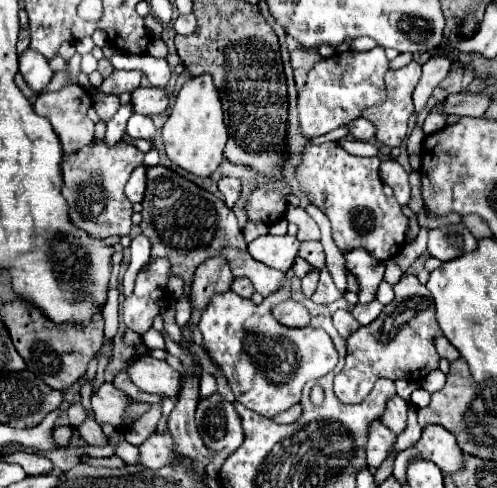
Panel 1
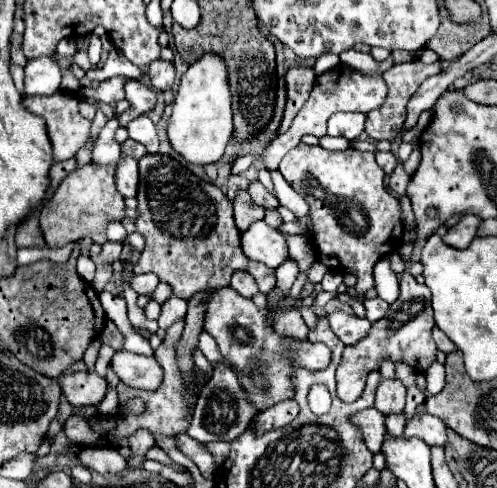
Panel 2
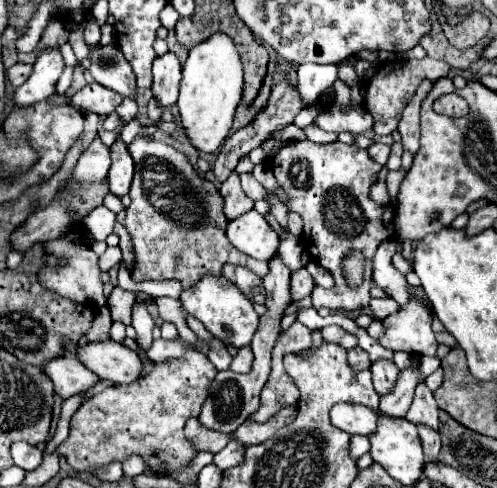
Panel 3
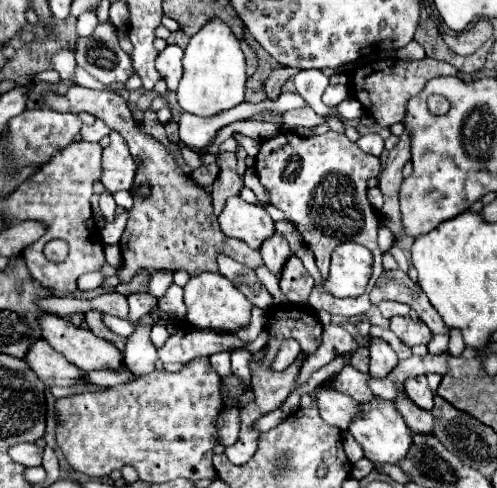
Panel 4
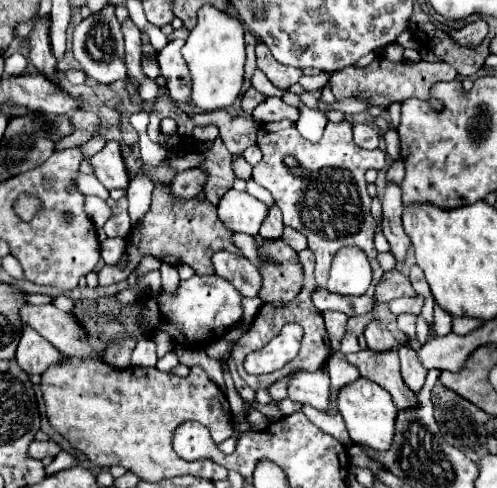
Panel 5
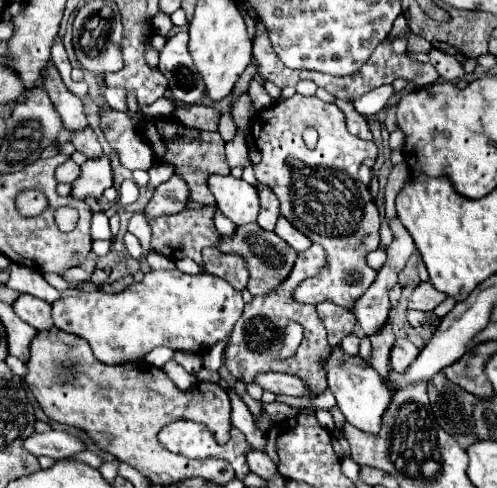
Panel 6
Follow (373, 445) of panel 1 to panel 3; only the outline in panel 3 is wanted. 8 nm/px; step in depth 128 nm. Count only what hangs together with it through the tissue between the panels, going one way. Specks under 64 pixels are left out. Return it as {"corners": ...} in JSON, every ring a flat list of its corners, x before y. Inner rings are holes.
{"corners":[[334,404,330,410,330,420,336,424,336,428,348,432,348,434,362,434,368,436,376,430,376,418,378,412,358,406,358,404]]}

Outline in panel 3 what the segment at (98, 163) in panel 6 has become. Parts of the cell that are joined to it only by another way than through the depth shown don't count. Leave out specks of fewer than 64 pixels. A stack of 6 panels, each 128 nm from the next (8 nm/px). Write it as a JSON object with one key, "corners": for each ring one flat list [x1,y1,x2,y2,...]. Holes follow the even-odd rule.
{"corners":[[124,98,122,100,122,104,116,108,116,112,118,112,118,116,120,116,120,120,122,120,122,124,118,126,118,132,136,116,136,112,138,112,138,106,136,106,136,102,132,100,132,98],[118,140,110,146,110,158,112,158,112,166,108,172,108,186,110,192,116,196,124,196,128,194,130,182,132,182,132,174,134,174,134,162,130,152,126,150,126,144]]}

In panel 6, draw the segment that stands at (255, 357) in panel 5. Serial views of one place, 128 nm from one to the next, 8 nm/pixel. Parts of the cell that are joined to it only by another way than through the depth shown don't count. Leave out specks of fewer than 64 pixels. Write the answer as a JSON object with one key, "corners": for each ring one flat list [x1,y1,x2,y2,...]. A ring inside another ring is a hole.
{"corners":[[288,324,286,328,286,336,284,336,284,348,282,348,282,356,292,356,292,352,298,348,302,340,302,328,300,324]]}

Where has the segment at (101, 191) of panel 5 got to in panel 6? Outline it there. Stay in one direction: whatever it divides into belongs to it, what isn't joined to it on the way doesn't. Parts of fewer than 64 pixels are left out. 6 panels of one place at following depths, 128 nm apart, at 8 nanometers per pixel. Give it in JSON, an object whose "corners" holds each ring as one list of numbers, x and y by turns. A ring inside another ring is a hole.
{"corners":[[66,160,60,168,56,168,56,180,58,182,72,182,80,172,80,166,74,160]]}

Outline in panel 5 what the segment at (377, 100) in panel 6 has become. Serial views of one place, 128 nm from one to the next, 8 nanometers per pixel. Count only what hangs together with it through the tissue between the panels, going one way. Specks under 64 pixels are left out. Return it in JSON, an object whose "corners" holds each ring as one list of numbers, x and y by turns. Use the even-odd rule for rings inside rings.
{"corners":[[348,98,348,100,342,100,342,102,334,102,332,106,320,102,320,110,326,112,326,110,340,110,344,114,358,114,358,112,366,112,370,108,370,104,366,104,366,100,354,100,354,98]]}

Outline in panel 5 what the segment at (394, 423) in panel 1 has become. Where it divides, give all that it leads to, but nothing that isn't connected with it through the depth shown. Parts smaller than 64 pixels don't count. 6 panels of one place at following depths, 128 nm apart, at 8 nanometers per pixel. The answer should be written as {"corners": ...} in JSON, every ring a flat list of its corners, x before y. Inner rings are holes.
{"corners":[[368,322,368,326,364,328,364,336,368,342,370,350,388,350,388,348,398,348,400,344,394,340,394,336,390,334,390,330,382,324,382,322]]}

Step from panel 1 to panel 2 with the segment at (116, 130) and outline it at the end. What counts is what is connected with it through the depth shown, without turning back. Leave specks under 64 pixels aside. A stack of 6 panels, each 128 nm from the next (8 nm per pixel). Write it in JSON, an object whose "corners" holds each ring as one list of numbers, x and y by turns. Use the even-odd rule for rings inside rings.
{"corners":[[112,118,106,122,106,126,100,130,98,138,96,138,96,146,92,150,92,162,100,164,100,166,108,166,108,164,116,164,120,158,120,144,114,140,114,132,118,128,118,120]]}

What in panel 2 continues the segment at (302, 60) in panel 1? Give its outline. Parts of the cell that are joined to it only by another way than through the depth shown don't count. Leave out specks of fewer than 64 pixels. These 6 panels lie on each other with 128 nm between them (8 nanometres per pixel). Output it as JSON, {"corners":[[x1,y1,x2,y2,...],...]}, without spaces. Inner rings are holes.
{"corners":[[290,68,286,72,286,108,278,134,284,134,290,128,296,112,306,104,312,86,314,86,312,68]]}

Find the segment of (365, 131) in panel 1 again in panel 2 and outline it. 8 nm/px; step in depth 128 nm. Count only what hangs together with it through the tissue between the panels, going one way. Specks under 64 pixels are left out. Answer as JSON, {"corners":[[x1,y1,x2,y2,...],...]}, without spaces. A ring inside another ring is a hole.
{"corners":[[340,112,330,116,328,120,328,136,344,136,348,140,356,140,364,132,366,114,358,112]]}

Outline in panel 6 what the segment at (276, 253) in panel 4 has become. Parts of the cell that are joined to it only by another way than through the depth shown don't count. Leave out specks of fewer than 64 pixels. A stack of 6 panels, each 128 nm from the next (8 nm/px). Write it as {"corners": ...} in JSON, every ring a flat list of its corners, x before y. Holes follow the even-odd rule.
{"corners":[[258,182,256,184,256,190,258,190,258,196,260,196,260,214,258,214,258,224,264,228,264,230,274,230,274,224,280,216,280,208,278,208,278,200,276,200,276,194,272,192,270,186]]}

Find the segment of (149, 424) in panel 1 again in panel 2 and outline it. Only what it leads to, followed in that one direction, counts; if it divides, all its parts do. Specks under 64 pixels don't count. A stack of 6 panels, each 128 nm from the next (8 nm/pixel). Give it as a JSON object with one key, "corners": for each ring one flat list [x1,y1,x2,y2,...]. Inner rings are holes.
{"corners":[[140,430,140,432,132,434,132,436,128,438,128,442,130,442,130,458,128,458,128,466,140,468,140,466,144,464,144,460,146,460,146,452,156,444,156,440,154,440,154,436,152,436,150,432]]}

